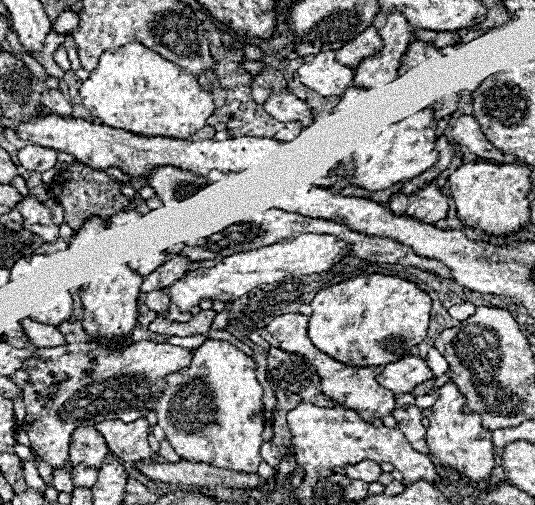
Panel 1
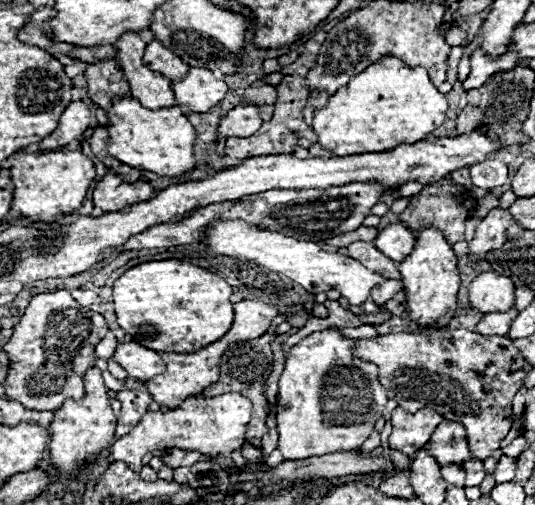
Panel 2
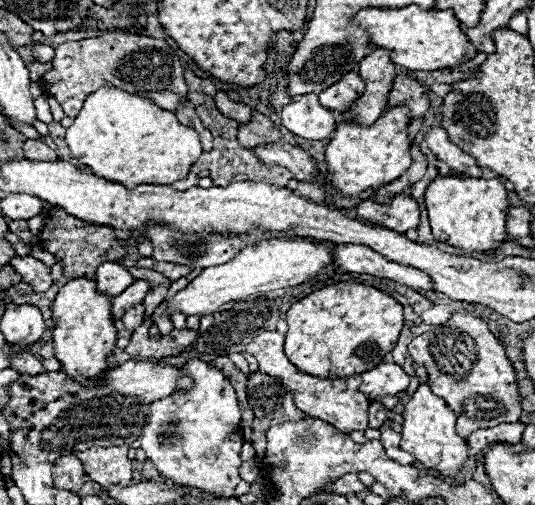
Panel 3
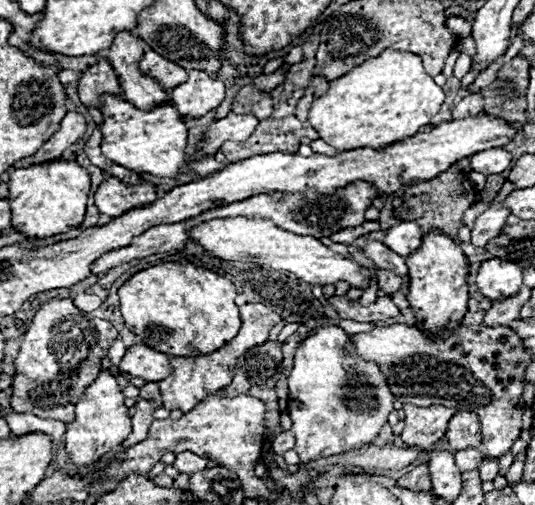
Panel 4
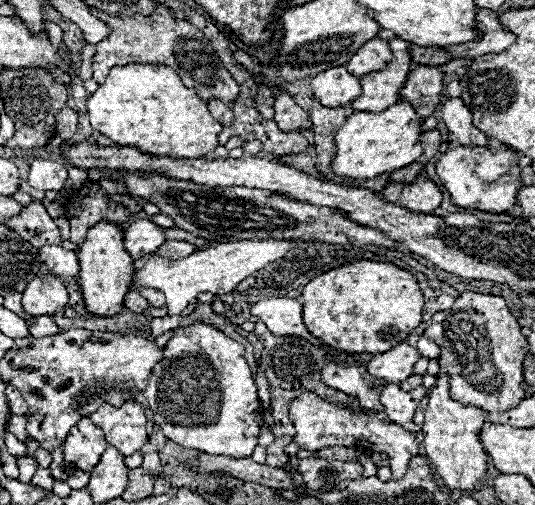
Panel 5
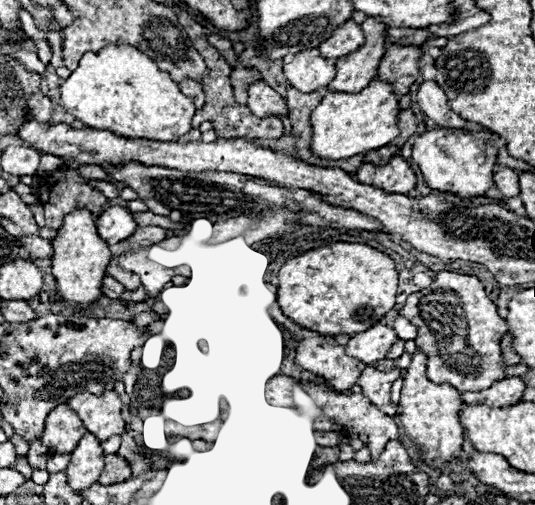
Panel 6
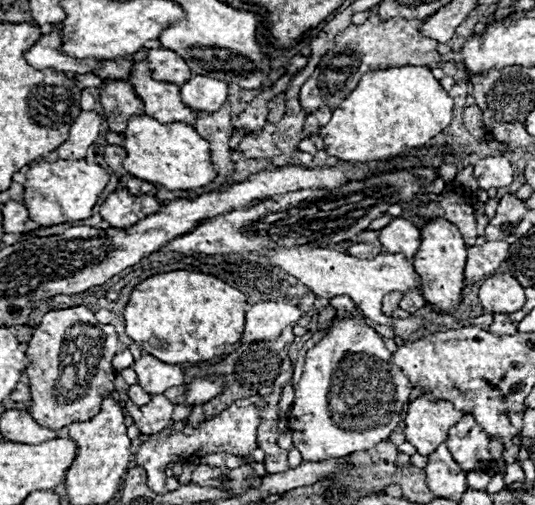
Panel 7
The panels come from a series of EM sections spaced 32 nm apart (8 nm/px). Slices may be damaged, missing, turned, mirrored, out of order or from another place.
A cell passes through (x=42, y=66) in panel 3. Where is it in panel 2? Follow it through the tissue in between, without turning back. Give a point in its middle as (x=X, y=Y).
(x=455, y=37)

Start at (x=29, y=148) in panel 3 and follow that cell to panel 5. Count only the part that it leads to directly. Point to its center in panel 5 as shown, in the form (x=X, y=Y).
(x=67, y=119)

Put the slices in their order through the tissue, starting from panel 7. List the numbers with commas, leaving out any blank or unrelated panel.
7, 5, 6, 2, 1, 4, 3

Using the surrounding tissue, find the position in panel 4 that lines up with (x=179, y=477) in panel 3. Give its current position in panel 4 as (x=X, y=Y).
(x=355, y=442)

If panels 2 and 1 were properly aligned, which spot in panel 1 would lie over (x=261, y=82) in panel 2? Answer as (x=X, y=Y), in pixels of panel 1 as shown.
(x=265, y=67)

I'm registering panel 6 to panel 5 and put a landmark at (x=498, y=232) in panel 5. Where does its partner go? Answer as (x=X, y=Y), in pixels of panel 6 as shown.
(x=473, y=213)

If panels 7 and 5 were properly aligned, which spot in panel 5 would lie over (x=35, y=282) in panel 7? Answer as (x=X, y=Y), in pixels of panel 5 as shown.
(x=511, y=266)

